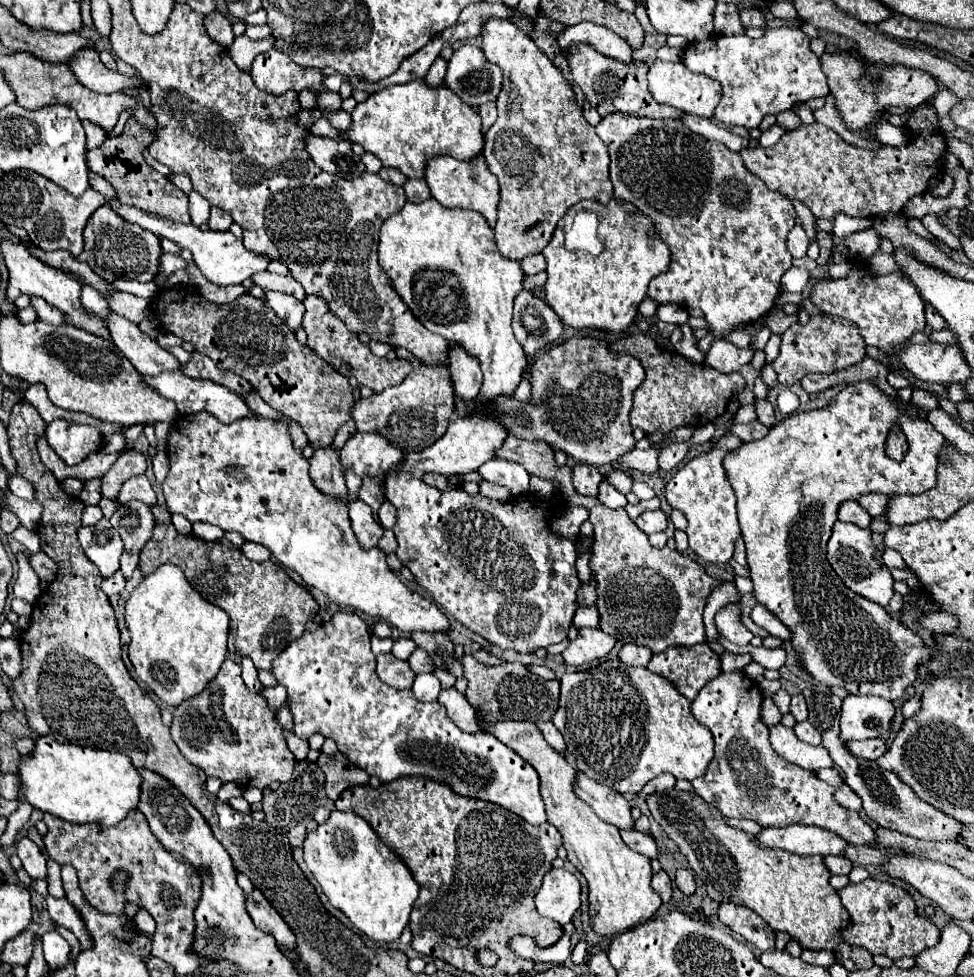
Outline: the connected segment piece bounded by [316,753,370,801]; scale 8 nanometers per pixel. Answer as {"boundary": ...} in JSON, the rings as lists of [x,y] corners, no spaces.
{"boundary":[[[322,753],[316,763],[324,771],[324,775],[326,775],[324,789],[326,789],[328,799],[332,799],[332,801],[336,801],[338,795],[344,789],[350,789],[350,787],[356,787],[356,785],[366,785],[368,779],[370,779],[370,775],[366,771],[356,769],[340,753],[338,755],[332,755],[332,757]]]}

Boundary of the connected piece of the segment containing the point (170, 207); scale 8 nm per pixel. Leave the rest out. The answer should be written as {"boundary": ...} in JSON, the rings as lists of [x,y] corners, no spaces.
{"boundary":[[[138,123],[138,127],[128,125],[122,135],[108,137],[100,147],[90,149],[86,153],[86,165],[88,165],[90,171],[104,177],[116,189],[122,203],[134,205],[138,209],[144,209],[144,211],[150,211],[150,213],[156,213],[156,215],[162,215],[162,217],[170,217],[170,219],[180,221],[180,223],[190,223],[186,193],[176,189],[170,181],[166,181],[166,177],[160,177],[144,161],[142,149],[148,147],[150,143],[152,143],[150,129],[146,129],[140,123]]]}

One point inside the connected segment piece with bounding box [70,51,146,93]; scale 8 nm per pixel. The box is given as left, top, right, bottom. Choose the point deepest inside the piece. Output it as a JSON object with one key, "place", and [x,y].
{"place":[89,70]}

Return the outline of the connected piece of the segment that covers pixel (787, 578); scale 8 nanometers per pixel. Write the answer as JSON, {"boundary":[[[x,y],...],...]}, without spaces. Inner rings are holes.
{"boundary":[[[860,381],[846,385],[828,407],[792,413],[776,423],[766,437],[742,441],[736,451],[730,451],[724,457],[724,471],[738,499],[738,521],[746,543],[754,597],[794,633],[792,643],[800,649],[802,667],[824,685],[844,687],[852,695],[878,695],[896,701],[914,681],[918,663],[932,653],[914,631],[892,619],[884,607],[844,587],[842,579],[826,561],[826,543],[842,501],[872,491],[886,495],[918,495],[932,489],[936,485],[938,451],[942,443],[944,437],[928,419],[926,422],[925,419],[914,421],[894,399],[888,399],[872,383]],[[894,421],[900,423],[910,445],[902,461],[888,459],[884,453],[884,441]]]}

